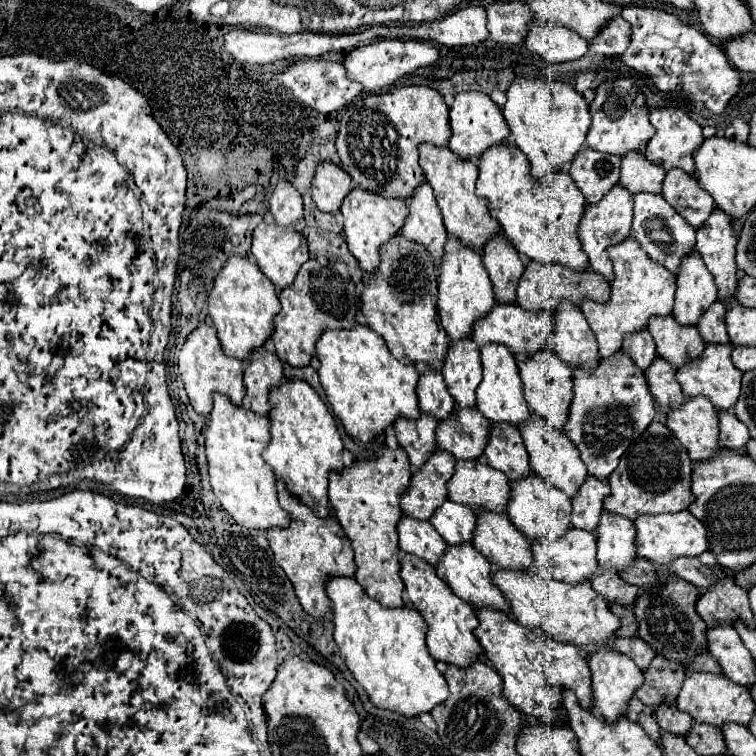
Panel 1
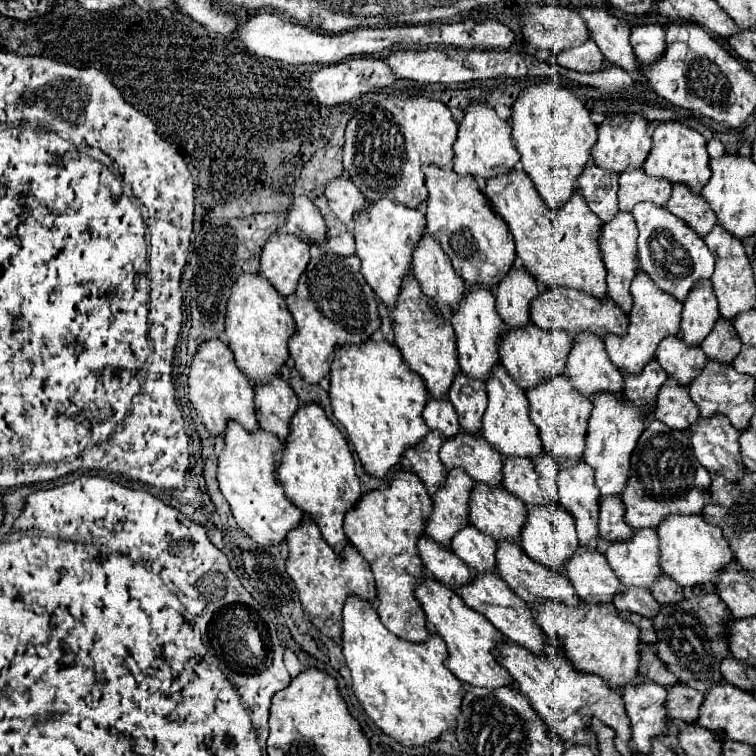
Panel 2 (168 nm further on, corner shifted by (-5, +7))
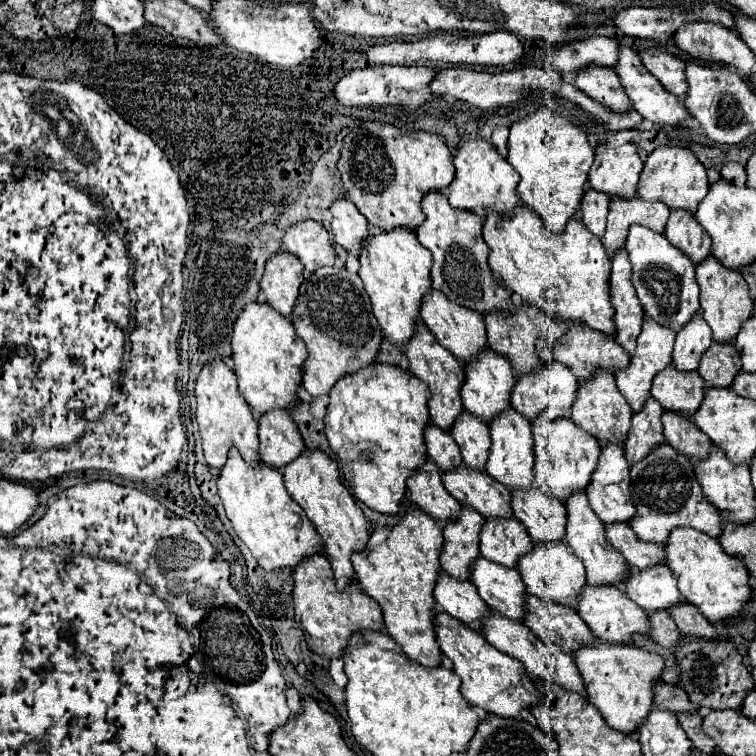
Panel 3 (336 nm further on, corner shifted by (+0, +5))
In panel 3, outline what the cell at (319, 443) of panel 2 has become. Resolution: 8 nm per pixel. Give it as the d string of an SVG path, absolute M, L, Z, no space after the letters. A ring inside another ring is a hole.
M307 448L283 468L283 480L289 496L305 510L307 518L313 522L317 534L321 536L323 556L331 562L339 588L345 588L353 578L351 554L357 548L365 548L369 530L361 508L355 504L353 494L343 484L339 462L325 454L321 448Z

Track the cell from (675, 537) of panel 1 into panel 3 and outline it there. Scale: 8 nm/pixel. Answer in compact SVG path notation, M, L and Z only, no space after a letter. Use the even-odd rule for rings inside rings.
M675 528L675 532L671 532L665 544L665 552L665 564L675 574L679 592L683 592L685 600L695 604L709 622L733 620L741 614L743 604L751 596L749 572L743 564L743 556L727 554L715 538L695 528Z

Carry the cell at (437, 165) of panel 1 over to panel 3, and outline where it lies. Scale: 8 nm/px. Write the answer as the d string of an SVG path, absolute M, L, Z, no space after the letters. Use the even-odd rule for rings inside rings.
M443 192L425 194L421 206L425 222L417 228L417 236L419 242L433 254L431 284L445 292L453 302L463 304L479 314L489 314L493 310L511 312L513 292L507 292L503 284L495 284L495 276L491 276L491 268L487 264L491 250L481 234L483 218L473 212L463 212L461 208L451 208Z

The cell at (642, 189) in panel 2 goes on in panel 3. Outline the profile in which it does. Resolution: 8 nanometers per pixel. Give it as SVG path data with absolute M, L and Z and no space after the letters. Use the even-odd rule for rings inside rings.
M639 196L635 200L611 200L607 216L607 232L601 238L607 256L611 258L619 248L625 246L627 230L631 224L643 224L655 232L663 232L669 212L671 210L663 206L663 202L639 200Z

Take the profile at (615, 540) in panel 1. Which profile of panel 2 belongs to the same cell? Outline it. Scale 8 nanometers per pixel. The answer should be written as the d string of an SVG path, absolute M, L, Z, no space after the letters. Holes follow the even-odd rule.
M640 530L632 536L630 542L616 542L616 544L608 544L606 552L604 552L608 564L612 566L614 574L620 578L620 582L624 586L632 586L632 588L644 588L650 590L654 586L654 582L664 574L660 568L660 548L658 548L658 536L656 530Z

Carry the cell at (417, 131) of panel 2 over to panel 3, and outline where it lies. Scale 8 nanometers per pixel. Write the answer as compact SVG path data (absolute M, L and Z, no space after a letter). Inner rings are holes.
M371 118L359 120L359 124L349 130L337 168L347 198L357 204L369 224L383 230L397 226L417 228L425 220L421 212L423 194L447 188L455 176L453 158L441 134L423 130L403 132L395 124L381 124Z

